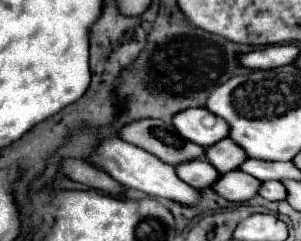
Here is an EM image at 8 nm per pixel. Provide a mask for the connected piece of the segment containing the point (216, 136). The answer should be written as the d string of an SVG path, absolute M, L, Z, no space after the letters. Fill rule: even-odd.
M201 107L175 113L171 119L171 125L177 129L181 137L201 147L213 145L215 141L221 141L227 137L227 123L221 117L215 117L211 111Z

